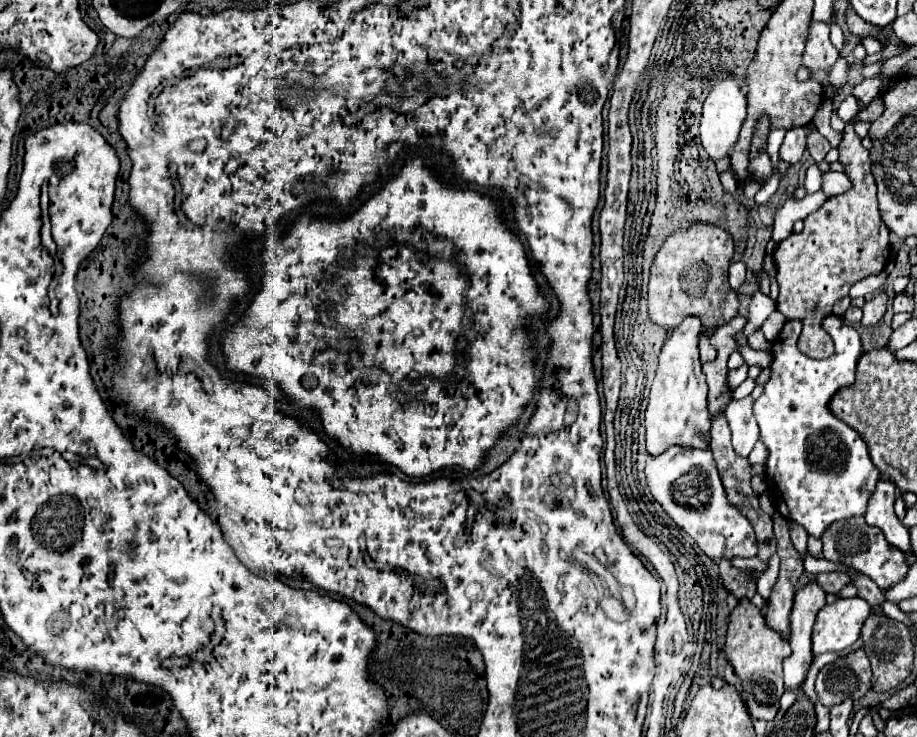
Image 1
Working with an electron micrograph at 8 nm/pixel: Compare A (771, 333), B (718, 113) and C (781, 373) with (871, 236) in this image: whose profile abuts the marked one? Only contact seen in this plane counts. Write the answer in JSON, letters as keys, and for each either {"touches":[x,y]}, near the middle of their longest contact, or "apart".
{"A":{"touches":[781,314]},"B":"apart","C":{"touches":[823,330]}}

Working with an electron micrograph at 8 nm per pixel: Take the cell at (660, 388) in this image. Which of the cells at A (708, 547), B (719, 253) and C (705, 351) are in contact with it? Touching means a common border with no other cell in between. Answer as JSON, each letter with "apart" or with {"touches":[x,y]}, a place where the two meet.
{"A":{"touches":[679,446]},"B":{"touches":[687,317]},"C":{"touches":[698,351]}}

